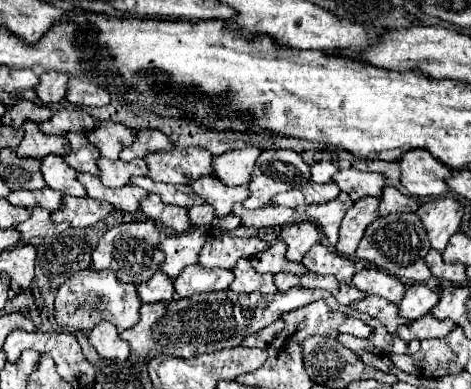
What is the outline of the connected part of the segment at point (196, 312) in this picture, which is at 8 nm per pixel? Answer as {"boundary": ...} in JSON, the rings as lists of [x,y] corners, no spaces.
{"boundary":[[[293,287],[285,293],[265,295],[265,293],[233,293],[233,291],[215,291],[215,293],[201,293],[187,299],[173,299],[173,301],[159,301],[141,305],[141,319],[135,327],[125,329],[119,333],[123,341],[129,343],[131,353],[139,357],[157,357],[161,353],[173,357],[197,357],[203,353],[213,353],[225,347],[241,345],[243,337],[257,333],[259,329],[277,321],[283,313],[299,309],[307,303],[317,299],[331,301],[333,309],[343,309],[333,295],[321,289],[301,289]]]}

